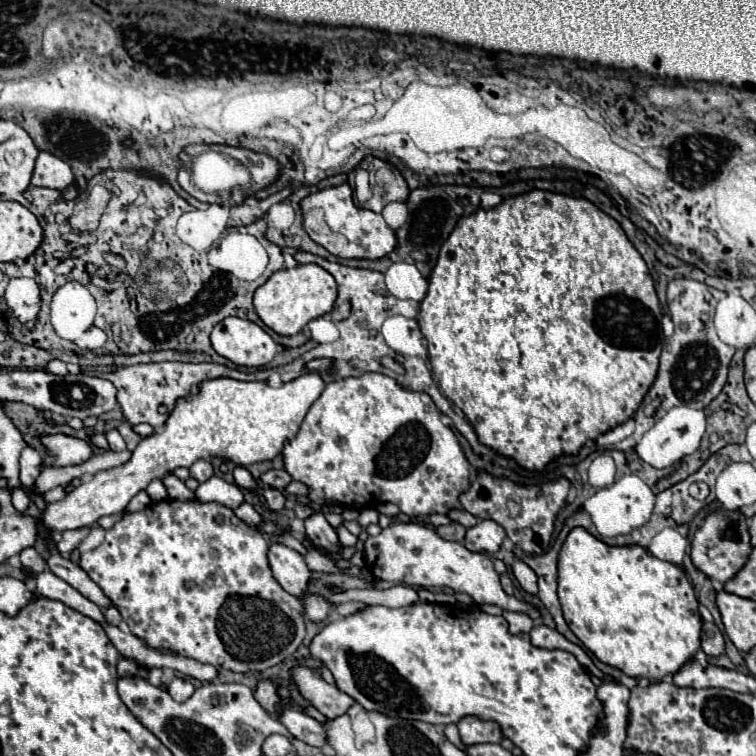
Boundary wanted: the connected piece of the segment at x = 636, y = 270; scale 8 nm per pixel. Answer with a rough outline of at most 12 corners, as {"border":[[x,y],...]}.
{"border":[[585,198],[457,222],[417,322],[543,470],[657,378],[645,260]]}

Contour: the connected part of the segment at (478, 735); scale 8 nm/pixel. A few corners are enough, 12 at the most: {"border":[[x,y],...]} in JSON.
{"border":[[463,718],[463,746],[497,744],[503,736],[495,722]]}

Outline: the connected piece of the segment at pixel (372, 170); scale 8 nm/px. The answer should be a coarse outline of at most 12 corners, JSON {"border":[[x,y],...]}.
{"border":[[369,156],[373,198],[361,204],[379,214],[389,202],[405,202],[409,186],[389,162]]}

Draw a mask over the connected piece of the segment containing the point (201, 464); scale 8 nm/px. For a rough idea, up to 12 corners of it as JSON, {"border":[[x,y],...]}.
{"border":[[197,460],[191,466],[191,476],[205,482],[213,476],[209,460]]}

